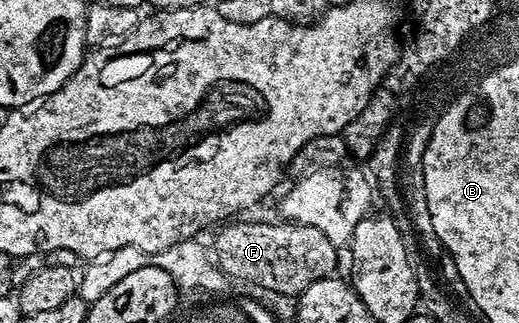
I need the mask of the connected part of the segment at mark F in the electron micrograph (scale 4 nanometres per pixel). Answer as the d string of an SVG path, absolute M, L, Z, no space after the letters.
M247 220L244 224L235 223L239 222L224 223L215 236L213 259L224 277L248 280L267 292L298 298L304 290L313 286L313 282L336 275L340 249L335 241L325 238L317 226L298 222L258 224L255 220Z

